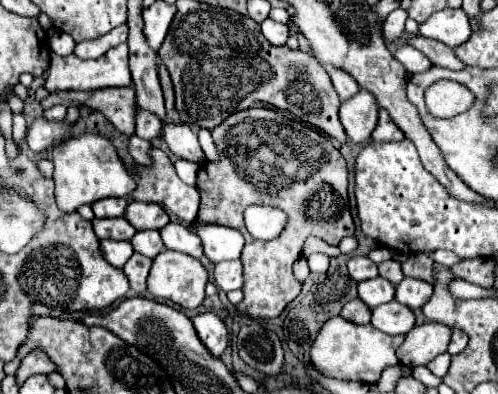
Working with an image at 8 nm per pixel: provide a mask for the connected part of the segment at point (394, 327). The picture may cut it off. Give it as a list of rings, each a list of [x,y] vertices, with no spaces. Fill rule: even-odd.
[[[392,300],[372,310],[372,326],[386,334],[408,334],[414,326],[414,314],[410,308]]]

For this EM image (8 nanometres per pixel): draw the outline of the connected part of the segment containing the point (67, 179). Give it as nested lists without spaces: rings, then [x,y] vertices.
[[[82,134],[66,142],[60,142],[52,150],[52,162],[54,162],[56,204],[66,214],[76,212],[76,208],[82,204],[92,204],[98,198],[108,196],[126,198],[126,192],[134,188],[134,180],[130,180],[130,174],[126,172],[124,162],[118,158],[112,142],[98,134]]]

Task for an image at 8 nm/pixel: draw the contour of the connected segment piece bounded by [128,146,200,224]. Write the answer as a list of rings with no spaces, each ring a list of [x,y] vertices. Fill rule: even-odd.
[[[150,148],[148,150],[148,156],[152,158],[152,166],[138,166],[138,168],[130,168],[130,174],[132,178],[136,180],[136,188],[134,192],[128,196],[128,200],[138,200],[138,202],[152,202],[152,204],[160,204],[164,206],[166,210],[174,212],[180,220],[184,222],[192,222],[196,218],[196,212],[198,212],[198,206],[200,206],[200,196],[198,196],[198,190],[194,186],[188,186],[184,184],[178,176],[176,176],[176,170],[168,158],[168,154],[160,148]]]

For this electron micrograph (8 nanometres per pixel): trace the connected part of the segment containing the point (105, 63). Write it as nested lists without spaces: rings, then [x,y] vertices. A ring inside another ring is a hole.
[[[120,44],[116,48],[110,48],[104,56],[96,60],[82,60],[76,54],[58,56],[50,51],[50,74],[44,82],[44,88],[48,92],[56,90],[98,90],[98,88],[110,88],[110,86],[130,86],[130,70],[128,70],[128,46]]]

